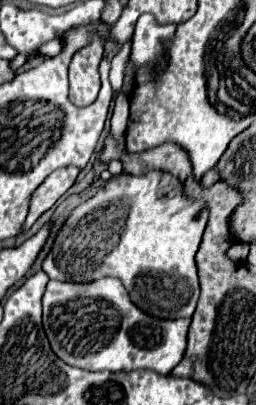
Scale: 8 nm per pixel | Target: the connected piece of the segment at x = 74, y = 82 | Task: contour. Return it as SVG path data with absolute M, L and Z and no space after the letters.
M91 40L91 44L87 48L81 48L81 52L77 52L71 58L71 64L69 64L68 69L69 99L75 106L87 106L98 96L101 87L98 67L105 42L107 40Z

